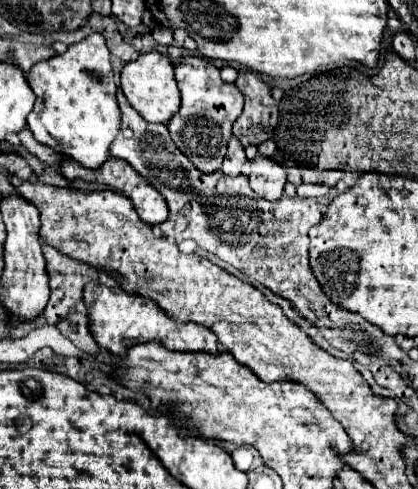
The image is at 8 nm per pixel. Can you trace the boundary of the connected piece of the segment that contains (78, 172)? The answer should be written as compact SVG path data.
M109 157L99 169L95 171L89 171L81 165L77 165L73 159L63 159L61 161L61 173L63 177L69 181L71 187L77 187L81 191L97 191L97 189L111 189L111 191L117 191L117 193L123 193L125 197L129 197L133 201L133 207L135 211L139 213L139 217L147 223L147 225L159 225L167 219L167 203L165 199L157 193L157 189L153 189L149 185L149 181L141 175L137 175L137 171L133 171L129 167L129 163L121 161L121 159L113 159Z

